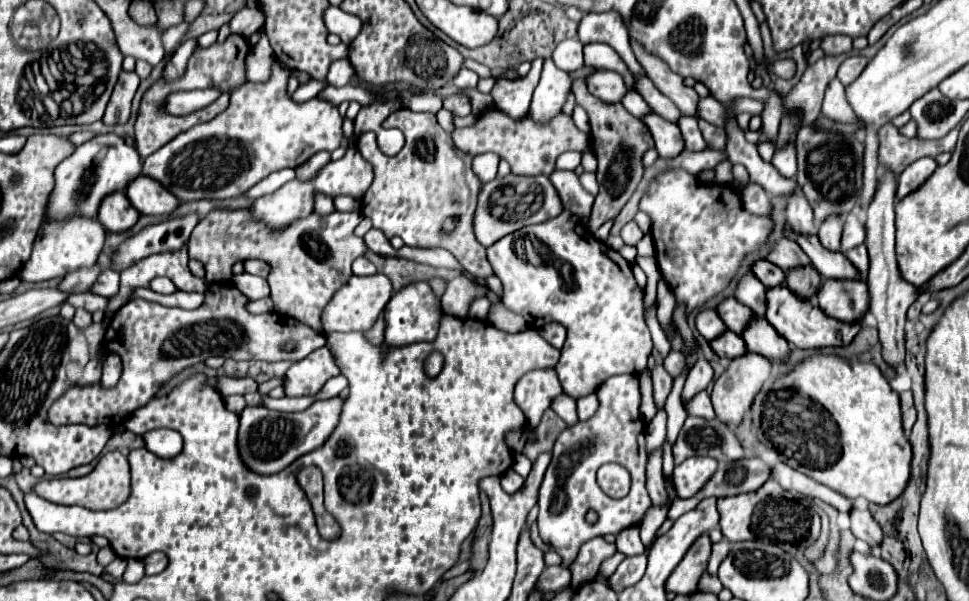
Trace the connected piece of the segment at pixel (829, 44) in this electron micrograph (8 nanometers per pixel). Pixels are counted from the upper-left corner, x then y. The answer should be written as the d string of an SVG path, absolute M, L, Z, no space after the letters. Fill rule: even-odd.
M826 36L822 38L824 54L848 54L852 52L852 38L850 36Z

